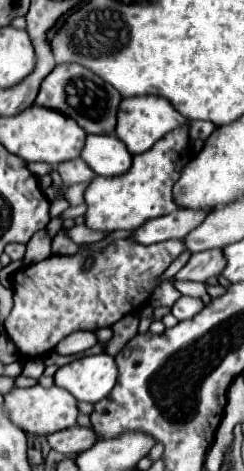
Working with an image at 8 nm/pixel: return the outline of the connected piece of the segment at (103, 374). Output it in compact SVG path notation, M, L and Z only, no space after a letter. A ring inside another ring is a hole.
M107 353L75 359L55 373L55 385L69 391L77 401L97 403L109 395L117 381L115 359Z

